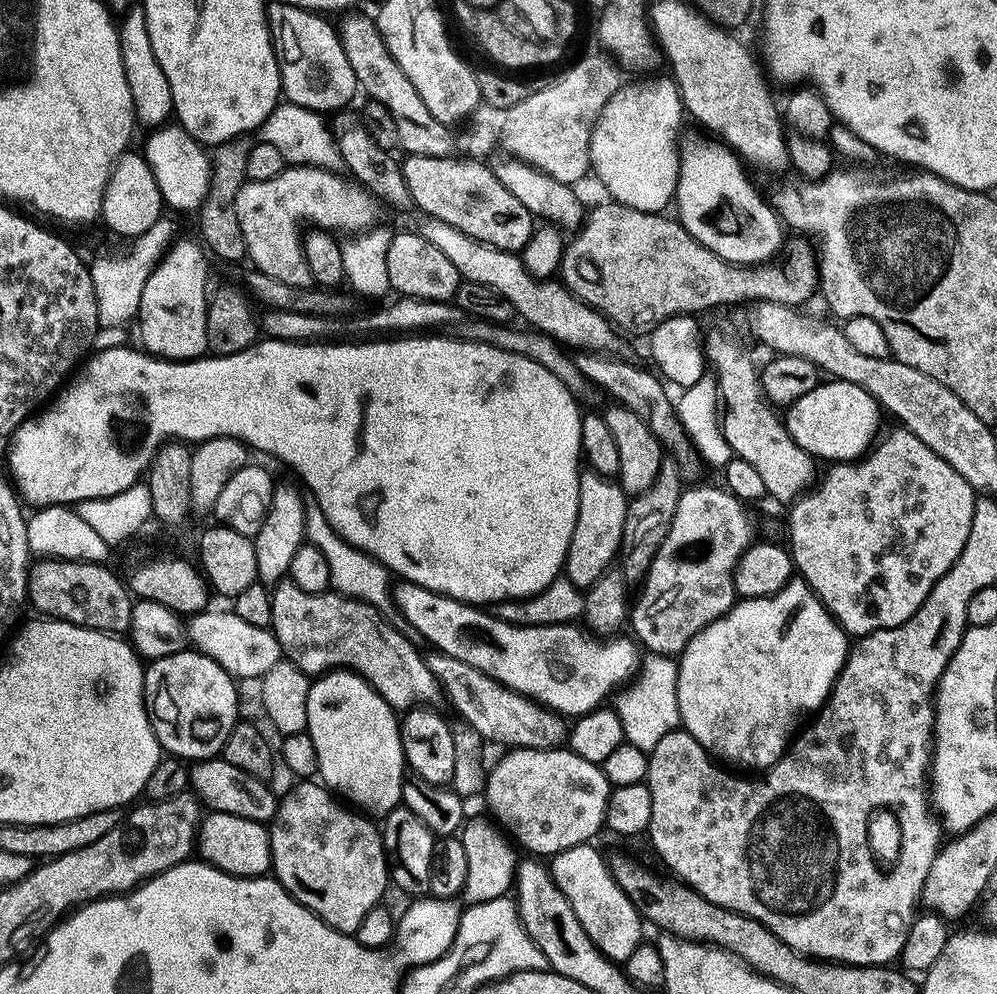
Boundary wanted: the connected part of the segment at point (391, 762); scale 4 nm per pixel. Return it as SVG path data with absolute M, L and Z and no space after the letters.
M333 670L313 683L307 734L317 752L319 779L337 797L372 818L387 818L395 808L403 805L406 765L400 720L393 708L361 676Z

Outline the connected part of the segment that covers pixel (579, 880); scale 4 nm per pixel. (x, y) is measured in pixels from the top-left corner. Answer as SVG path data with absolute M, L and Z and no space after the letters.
M583 844L558 854L551 861L550 871L558 890L566 894L574 914L578 914L578 922L601 953L613 962L627 962L642 945L642 916L630 897L620 889L620 884L612 875L609 861L600 857L596 846Z

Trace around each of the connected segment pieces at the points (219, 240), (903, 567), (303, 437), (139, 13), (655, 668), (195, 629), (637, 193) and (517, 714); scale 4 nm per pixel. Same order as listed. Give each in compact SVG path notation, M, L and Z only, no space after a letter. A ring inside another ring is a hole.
M248 138L227 140L219 145L214 152L214 169L212 171L212 188L208 198L198 212L200 217L200 232L207 251L213 257L225 260L228 264L245 263L248 260L246 234L242 234L242 222L238 222L238 194L245 184L249 183L247 166L254 147Z
M903 426L897 429L897 432L890 433L888 437L885 435L871 449L870 454L859 462L840 462L829 467L832 469L825 476L823 473L822 479L812 491L801 496L790 508L792 517L788 520L788 536L792 539L790 551L795 571L811 586L817 598L828 607L828 613L852 638L863 638L878 630L894 630L910 622L910 618L914 618L914 614L922 610L934 586L938 586L941 578L958 562L962 550L966 550L966 542L970 538L970 526L974 522L974 510L978 499L977 489L973 488L970 482L966 482L966 478L962 478L962 474L958 474L958 470L954 470L950 462L938 458L938 454L934 454L934 450L930 450L930 446L926 446L924 439L917 433L909 432Z
M456 338L456 340L388 340L385 344L346 343L350 342L288 343L286 341L265 339L263 342L253 344L251 348L248 348L245 352L240 352L237 356L221 356L219 358L211 358L212 360L208 360L209 358L201 358L187 362L173 362L153 358L143 351L140 351L141 353L135 352L132 348L121 348L121 346L115 346L104 351L97 351L83 365L82 371L79 373L79 376L81 375L80 380L73 379L67 385L67 388L69 388L68 393L66 393L67 388L63 393L63 396L65 395L64 400L57 399L47 409L49 412L45 416L40 414L31 420L27 420L16 431L15 436L11 437L10 445L12 444L12 453L8 456L9 462L12 463L12 468L10 467L11 479L14 481L19 495L22 497L23 503L25 505L33 504L33 509L39 510L53 506L79 506L79 504L87 500L114 498L118 494L130 490L135 484L141 483L142 477L152 466L153 457L156 456L163 445L167 445L169 442L183 442L188 446L199 446L206 443L207 440L216 440L219 436L225 436L231 440L242 440L248 445L249 449L256 451L257 448L258 451L265 452L266 455L273 456L274 459L281 460L284 464L289 464L304 479L305 485L303 484L303 487L305 489L308 487L316 495L313 496L315 503L320 505L322 514L326 514L326 518L330 518L330 526L334 526L336 533L347 544L352 544L368 556L374 557L379 564L384 565L388 569L389 573L395 574L400 580L409 580L431 592L437 592L443 596L461 600L463 604L471 604L473 606L488 606L484 604L489 604L489 606L495 606L504 603L506 600L526 600L529 596L536 596L542 590L549 588L555 580L561 579L562 573L566 568L570 542L574 534L574 526L578 522L580 474L582 471L582 453L584 450L582 446L582 411L580 412L579 406L576 405L579 404L577 397L572 395L572 392L567 386L558 378L554 378L554 374L550 374L550 370L546 370L541 364L533 364L531 362L508 362L512 364L500 364L502 353L499 348L491 348L489 344L469 343L463 338ZM135 432L137 438L140 440L128 440L128 436L134 435Z
M133 6L123 16L124 21L121 19L118 24L120 49L122 64L126 66L126 82L130 82L130 94L134 98L136 119L148 130L162 129L173 119L176 110L170 78L166 78L166 70L162 70L162 62L158 62L158 54L154 54L154 42L150 42L150 26L143 7Z
M660 658L652 663L656 664L650 665L648 673L644 677L641 675L623 693L625 696L614 704L615 711L619 712L620 721L624 727L625 741L649 754L656 749L658 742L662 742L662 738L666 738L666 734L677 731L681 727L678 686L676 685L677 669L673 661L668 658Z
M232 610L199 612L197 616L187 621L186 631L191 647L195 651L218 662L222 670L226 670L240 682L263 680L264 676L270 674L270 670L274 670L274 666L278 666L278 662L282 659L280 644L271 630L242 622L242 618L238 618Z
M665 76L652 86L621 87L603 111L591 142L593 175L606 186L615 203L652 215L665 213L673 205L682 166L678 132L684 120L684 100L671 77Z
M444 653L430 654L426 658L428 665L431 673L440 682L445 697L447 700L449 698L456 708L456 714L468 721L487 743L498 744L508 750L520 748L551 751L559 745L557 743L563 736L565 739L566 726L564 730L562 724L564 722L556 717L551 709L546 709L528 697L510 691L466 663L458 662L457 659L450 658Z

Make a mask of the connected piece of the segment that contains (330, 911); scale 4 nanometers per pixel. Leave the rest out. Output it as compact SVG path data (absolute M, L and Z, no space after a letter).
M300 782L296 785L288 797L280 800L280 809L270 825L275 879L296 901L329 924L335 932L355 934L362 922L366 922L366 914L381 907L383 900L380 899L387 894L388 884L390 888L389 849L381 829L377 825L375 828L372 825L375 823L367 815L341 803L323 783Z

